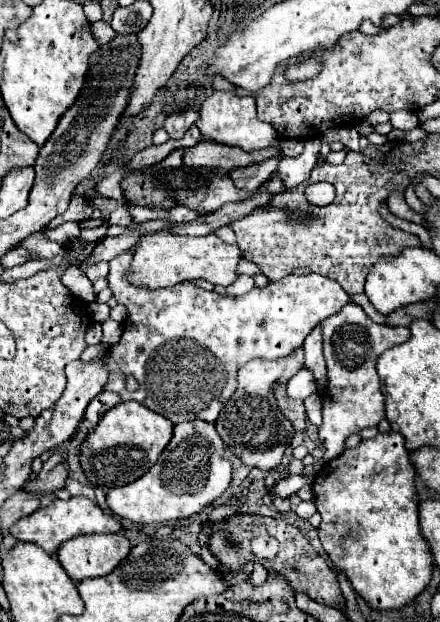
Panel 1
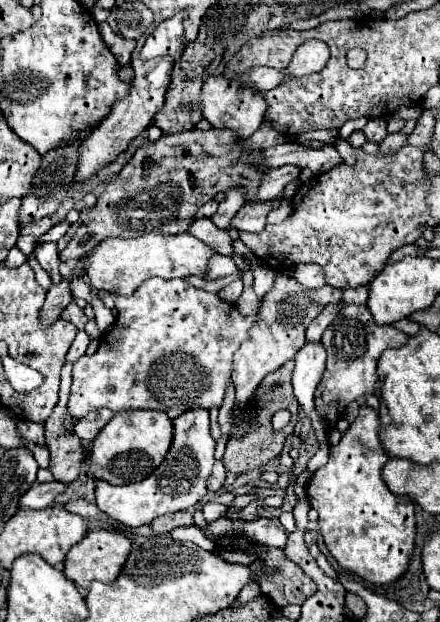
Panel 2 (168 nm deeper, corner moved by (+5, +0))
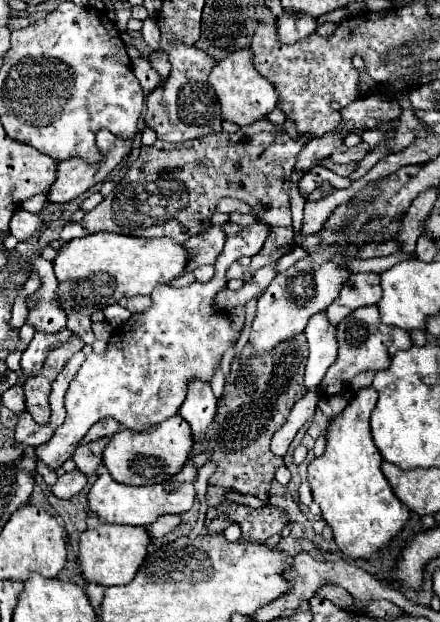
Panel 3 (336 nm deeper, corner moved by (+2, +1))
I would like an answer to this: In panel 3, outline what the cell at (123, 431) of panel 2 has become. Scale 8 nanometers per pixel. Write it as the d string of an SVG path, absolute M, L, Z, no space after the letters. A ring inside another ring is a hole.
M174 415L148 431L136 433L130 429L122 429L116 435L112 435L110 443L104 449L104 465L108 467L112 479L116 479L118 483L132 487L156 485L168 481L186 465L186 461L190 459L192 445L194 439L190 425L186 425L186 421L180 415Z

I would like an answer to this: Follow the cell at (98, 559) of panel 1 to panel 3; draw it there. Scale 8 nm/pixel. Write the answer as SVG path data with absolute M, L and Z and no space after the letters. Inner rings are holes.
M98 525L80 535L80 567L86 581L96 581L104 587L130 583L140 569L150 545L150 533L144 527L130 525Z

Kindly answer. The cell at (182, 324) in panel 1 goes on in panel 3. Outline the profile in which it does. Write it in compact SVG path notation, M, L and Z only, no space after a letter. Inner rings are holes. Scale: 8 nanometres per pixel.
M258 221L230 235L215 263L214 277L206 283L192 283L180 289L158 285L150 295L152 307L144 313L134 313L126 325L118 327L104 355L92 353L86 357L66 395L66 421L56 429L50 441L36 447L38 461L56 471L72 457L86 431L106 417L114 417L132 431L144 431L176 415L186 399L186 381L210 381L222 353L232 345L230 339L234 331L230 319L214 307L214 295L226 287L226 271L238 257L256 255L268 233L270 227Z

